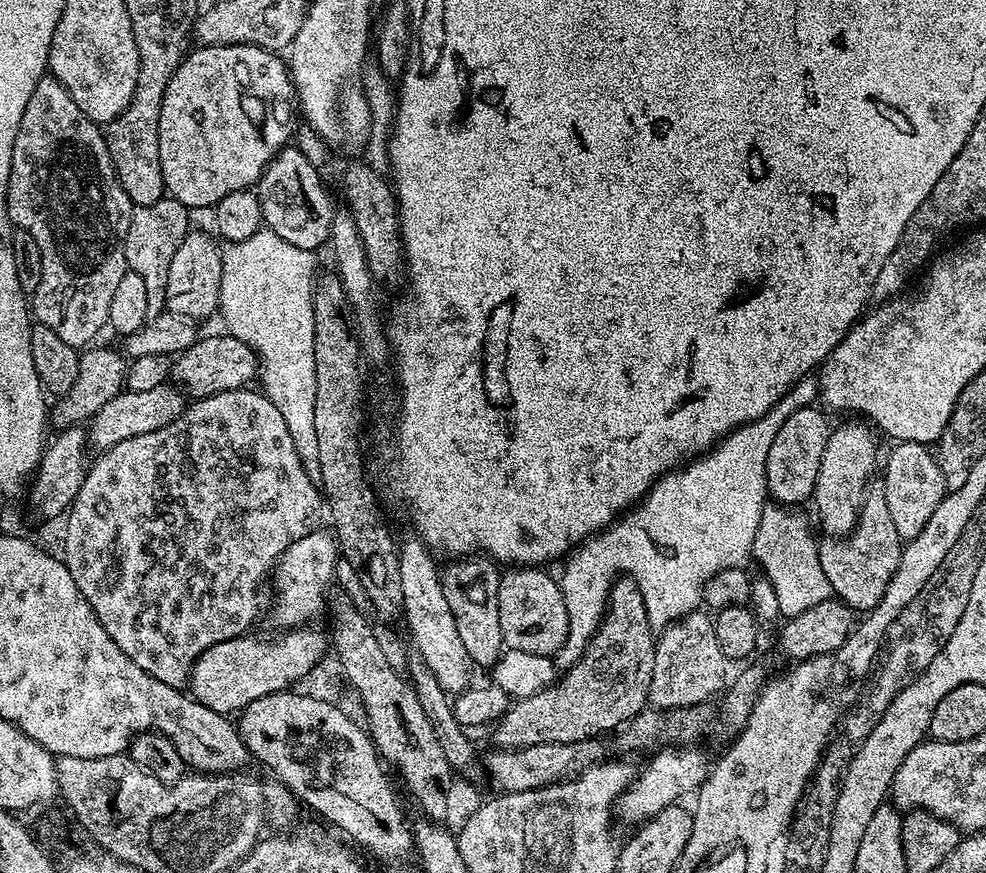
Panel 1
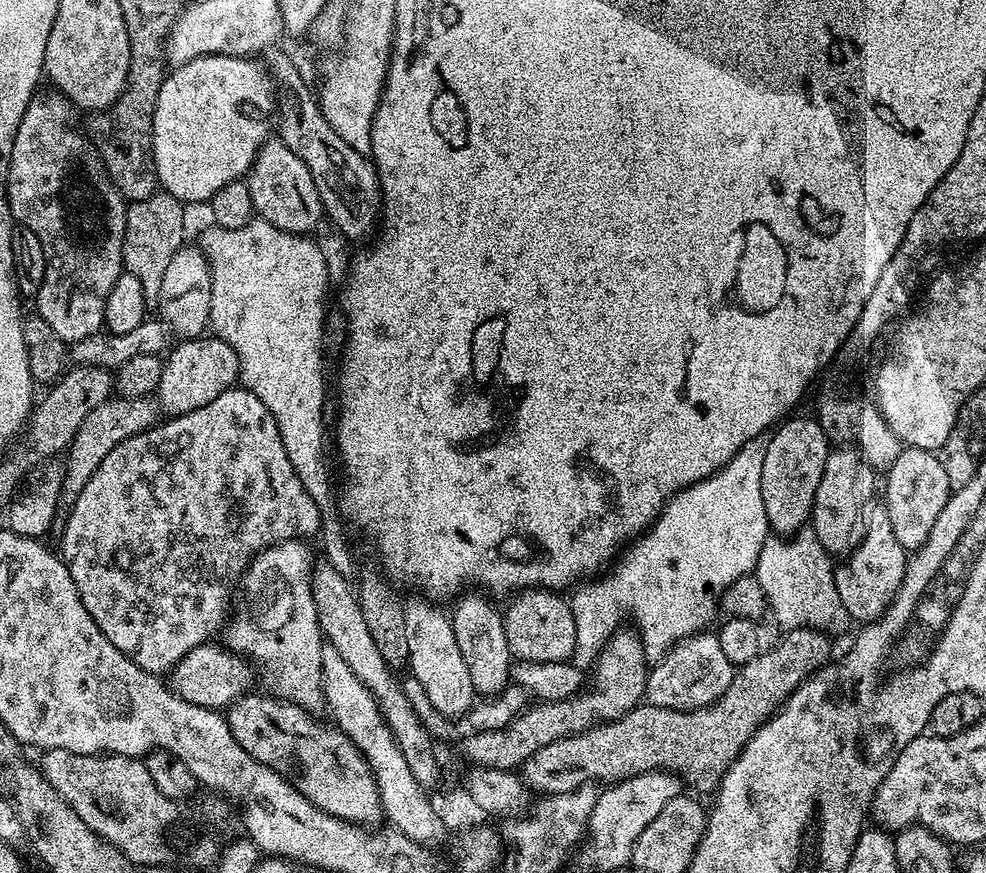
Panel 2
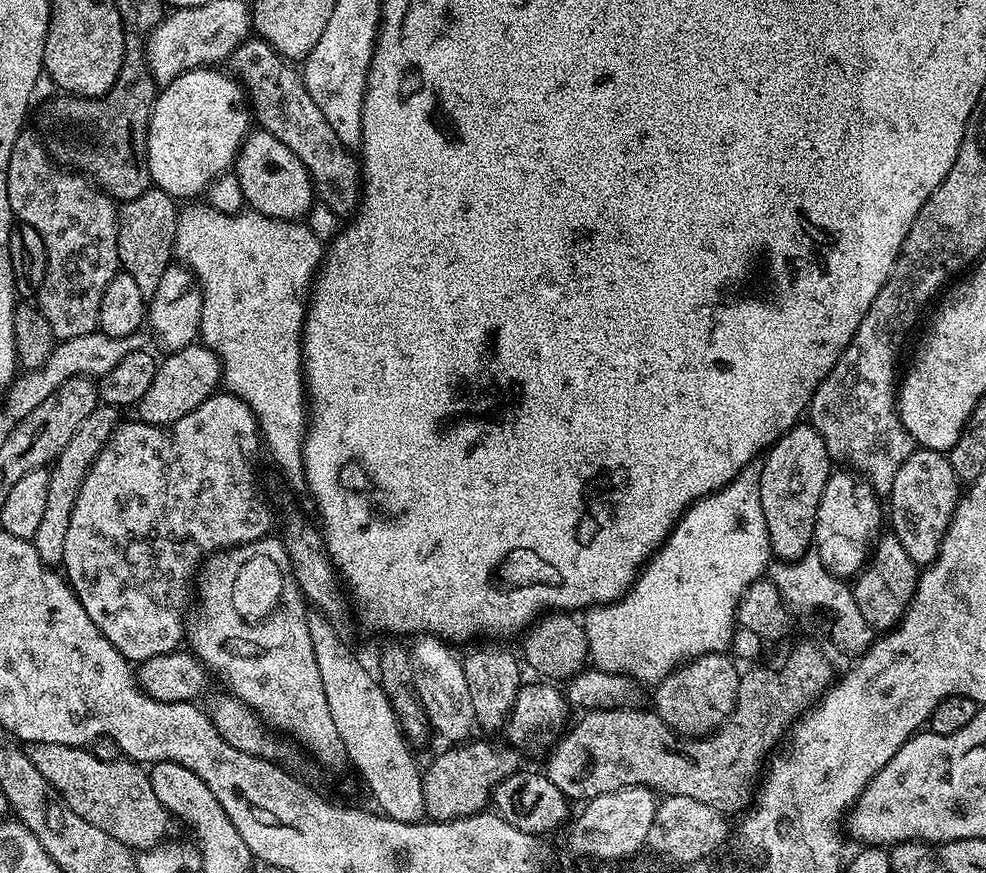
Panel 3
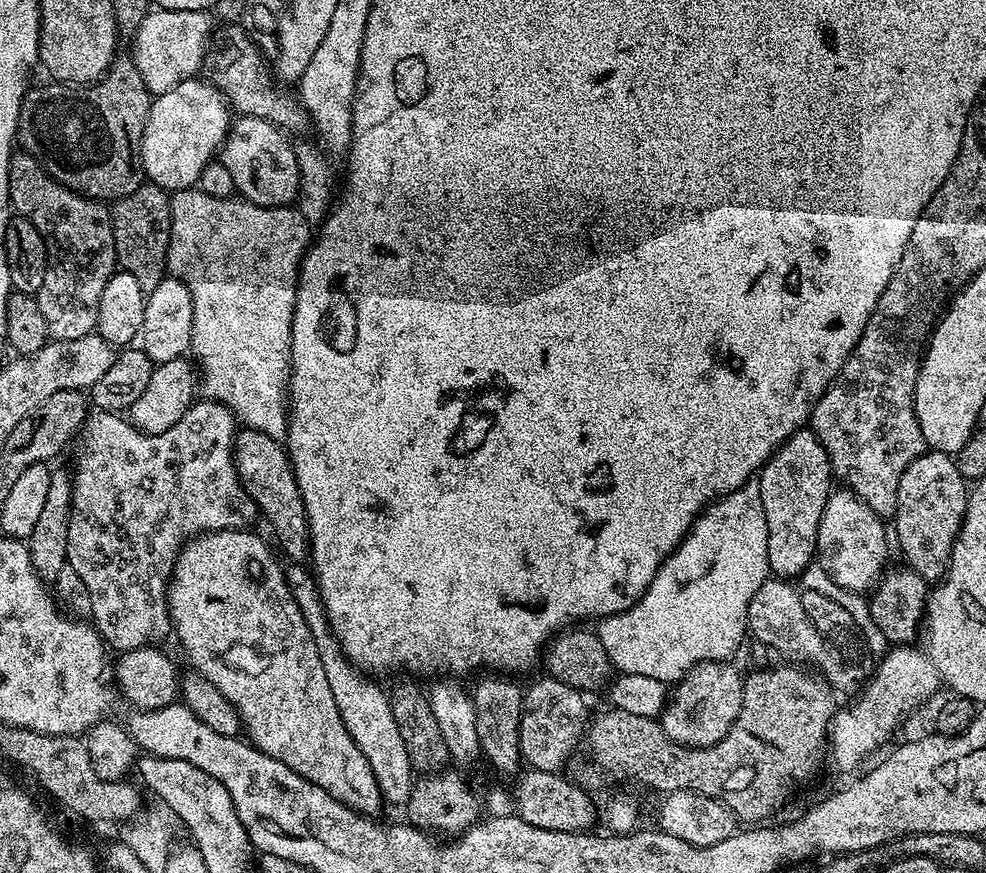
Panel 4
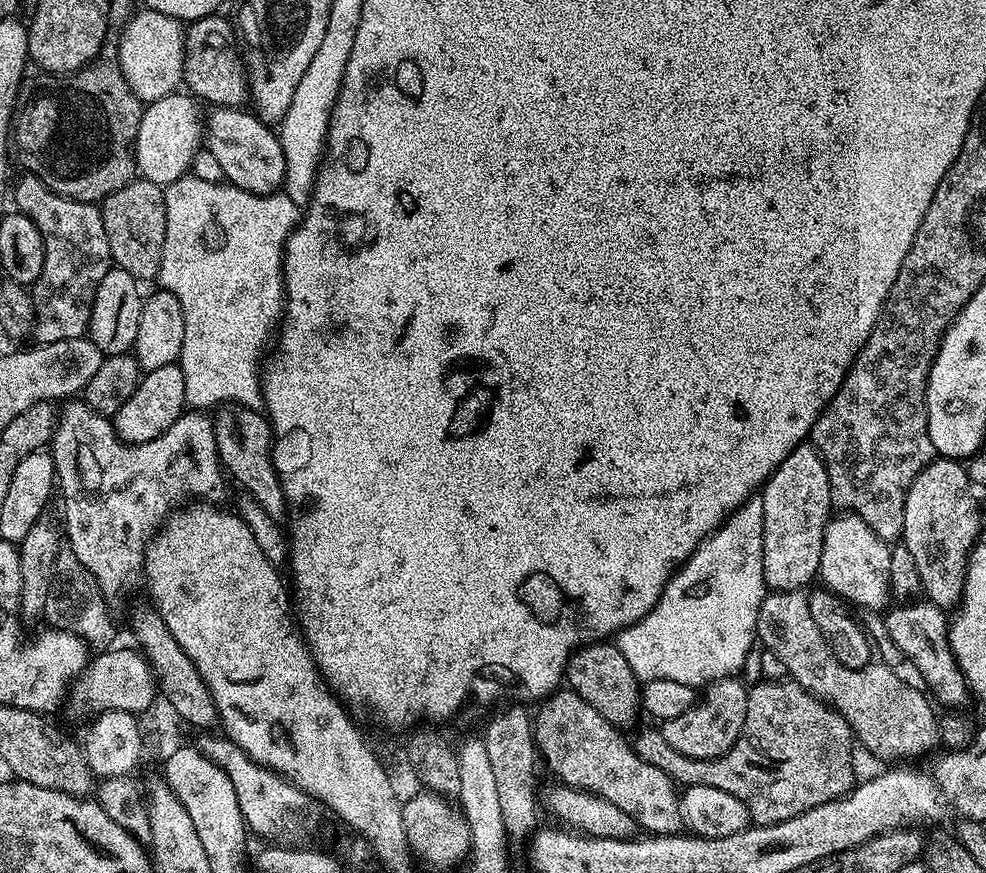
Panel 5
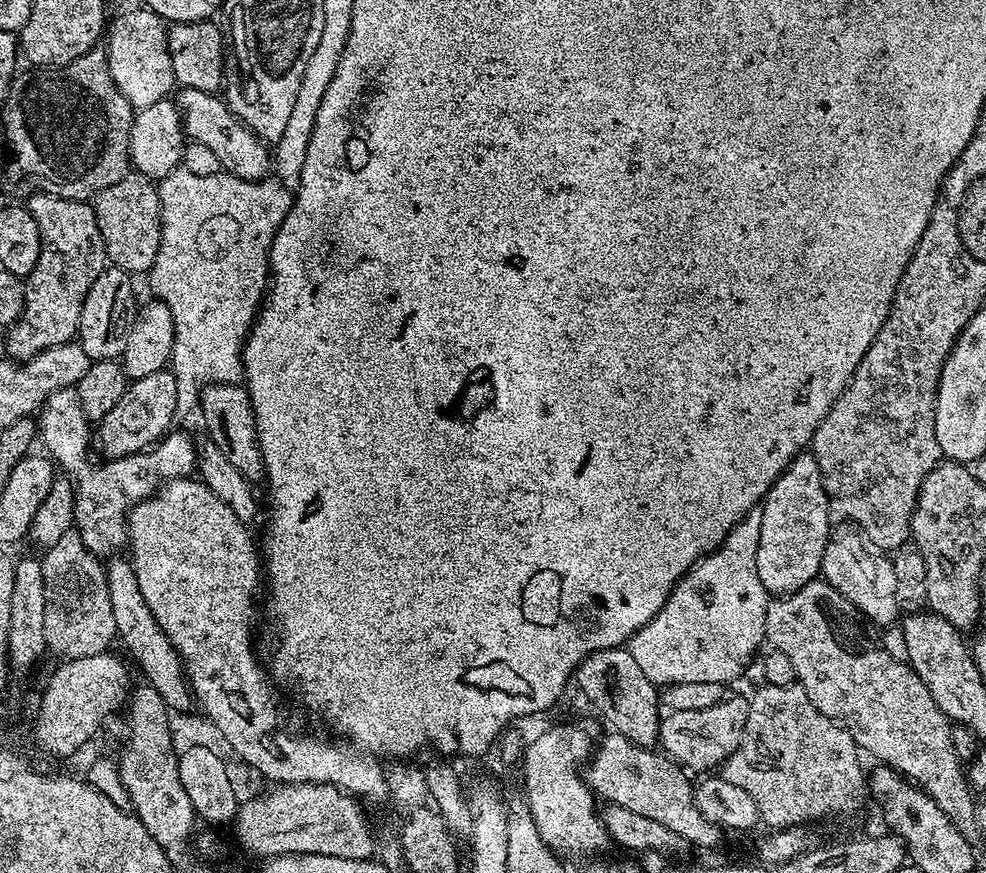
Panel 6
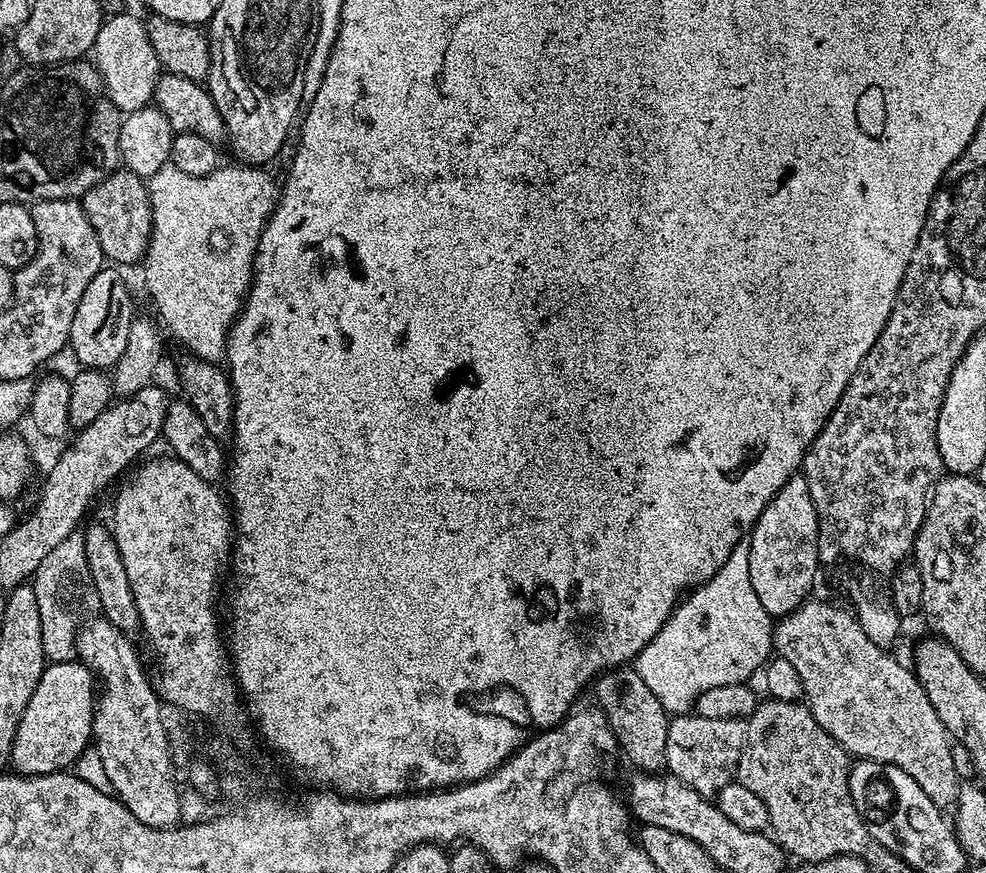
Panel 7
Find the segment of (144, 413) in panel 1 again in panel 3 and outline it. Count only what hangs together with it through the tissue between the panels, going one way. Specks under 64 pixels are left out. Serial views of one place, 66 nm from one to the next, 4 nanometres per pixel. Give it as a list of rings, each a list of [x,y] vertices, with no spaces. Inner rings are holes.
[[[101,403],[90,414],[86,414],[82,426],[74,430],[74,438],[66,442],[62,454],[58,454],[50,465],[48,474],[50,486],[46,493],[46,506],[38,530],[31,539],[34,550],[38,550],[38,558],[42,558],[49,566],[63,565],[66,554],[66,530],[70,530],[70,514],[74,514],[74,502],[78,502],[78,490],[82,490],[82,482],[90,466],[116,431],[118,427],[116,416],[118,416],[117,409],[106,403]]]

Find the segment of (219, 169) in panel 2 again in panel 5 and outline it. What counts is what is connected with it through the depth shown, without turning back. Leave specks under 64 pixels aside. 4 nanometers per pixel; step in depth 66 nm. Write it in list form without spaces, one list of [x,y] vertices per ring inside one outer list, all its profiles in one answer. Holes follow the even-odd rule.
[[[173,94],[167,96],[166,98],[158,98],[152,104],[147,105],[147,107],[145,107],[144,113],[142,114],[142,122],[138,126],[138,138],[136,139],[136,167],[138,169],[139,175],[143,177],[143,179],[149,180],[150,182],[154,182],[155,184],[159,184],[161,186],[167,186],[174,183],[174,181],[176,181],[178,178],[189,175],[192,163],[194,162],[194,158],[196,157],[197,152],[201,151],[202,137],[205,135],[206,132],[206,124],[205,121],[202,119],[202,112],[200,116],[201,105],[197,103],[197,101],[193,99],[191,95],[180,95],[181,94]]]

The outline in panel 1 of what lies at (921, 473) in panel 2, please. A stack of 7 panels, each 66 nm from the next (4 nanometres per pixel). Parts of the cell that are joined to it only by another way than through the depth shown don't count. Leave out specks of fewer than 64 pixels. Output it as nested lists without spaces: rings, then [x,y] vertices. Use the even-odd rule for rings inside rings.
[[[900,442],[895,447],[888,456],[882,483],[894,527],[898,530],[901,541],[907,542],[916,540],[918,534],[926,530],[926,522],[934,518],[934,510],[938,510],[938,506],[944,501],[946,489],[935,455],[925,445]]]

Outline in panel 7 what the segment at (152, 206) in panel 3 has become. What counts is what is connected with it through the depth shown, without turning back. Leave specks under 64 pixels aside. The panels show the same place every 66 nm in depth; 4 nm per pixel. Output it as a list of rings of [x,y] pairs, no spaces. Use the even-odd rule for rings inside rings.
[[[127,170],[114,171],[84,193],[82,203],[86,218],[90,218],[90,226],[94,226],[94,234],[98,234],[98,246],[102,246],[105,261],[116,266],[139,265],[148,253],[148,243],[152,237],[148,186],[141,176]]]

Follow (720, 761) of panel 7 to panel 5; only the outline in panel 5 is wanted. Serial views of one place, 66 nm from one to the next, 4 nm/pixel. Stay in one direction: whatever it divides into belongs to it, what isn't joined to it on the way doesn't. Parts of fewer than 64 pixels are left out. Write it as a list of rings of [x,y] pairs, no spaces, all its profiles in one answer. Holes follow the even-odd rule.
[[[729,678],[707,685],[688,710],[678,714],[678,718],[663,721],[662,731],[666,742],[670,742],[678,754],[686,754],[695,760],[713,760],[734,746],[738,734],[742,734],[748,709],[748,688],[738,681],[739,679]]]

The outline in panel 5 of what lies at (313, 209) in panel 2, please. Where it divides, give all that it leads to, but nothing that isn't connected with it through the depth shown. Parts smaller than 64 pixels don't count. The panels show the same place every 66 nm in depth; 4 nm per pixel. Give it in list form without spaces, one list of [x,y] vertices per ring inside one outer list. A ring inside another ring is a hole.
[[[213,107],[209,112],[212,113],[206,116],[206,151],[218,158],[224,180],[255,196],[269,196],[271,192],[281,191],[286,174],[286,157],[279,135],[269,125],[263,124],[255,112],[243,107]]]

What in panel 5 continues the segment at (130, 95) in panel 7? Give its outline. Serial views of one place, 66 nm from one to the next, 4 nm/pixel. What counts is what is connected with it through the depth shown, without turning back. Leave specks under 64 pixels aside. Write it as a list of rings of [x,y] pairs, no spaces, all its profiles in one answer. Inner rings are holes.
[[[144,8],[133,11],[132,17],[123,27],[120,48],[117,47],[115,53],[130,90],[134,90],[136,97],[145,105],[173,95],[181,87],[184,78],[185,25],[153,8]]]

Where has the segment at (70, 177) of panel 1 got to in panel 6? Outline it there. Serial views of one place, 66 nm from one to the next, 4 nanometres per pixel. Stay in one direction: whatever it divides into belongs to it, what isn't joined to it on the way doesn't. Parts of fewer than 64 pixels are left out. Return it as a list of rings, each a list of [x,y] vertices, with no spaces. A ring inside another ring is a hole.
[[[35,192],[26,201],[28,212],[38,222],[38,266],[24,280],[26,302],[15,324],[7,329],[4,348],[13,361],[26,361],[51,347],[62,346],[80,331],[82,302],[90,286],[108,264],[108,255],[98,230],[92,204]]]

